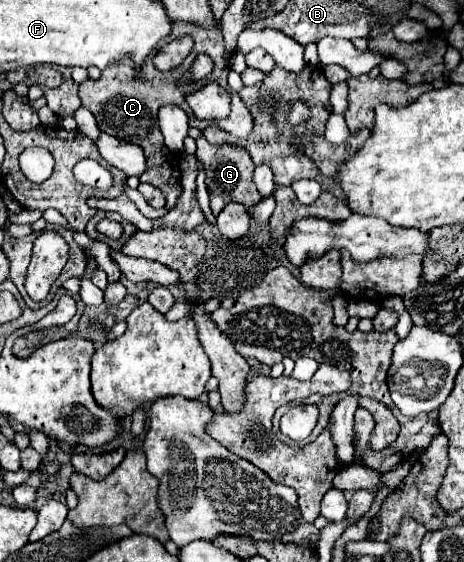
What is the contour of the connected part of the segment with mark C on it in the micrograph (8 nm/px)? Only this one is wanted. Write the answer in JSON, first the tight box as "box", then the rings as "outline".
{"box":[80,58,190,210],"outline":[[[152,58],[146,60],[142,74],[134,72],[130,62],[118,62],[118,66],[108,66],[98,80],[86,80],[80,84],[80,100],[98,122],[98,128],[106,134],[112,134],[124,142],[138,144],[146,154],[146,172],[140,176],[140,182],[148,182],[162,190],[166,196],[166,210],[176,206],[176,200],[182,194],[180,184],[180,156],[166,150],[162,142],[162,134],[158,130],[158,108],[164,104],[178,104],[184,110],[190,110],[186,104],[186,96],[176,86],[176,72],[168,74],[170,78],[162,80],[162,72],[152,66]]]}

